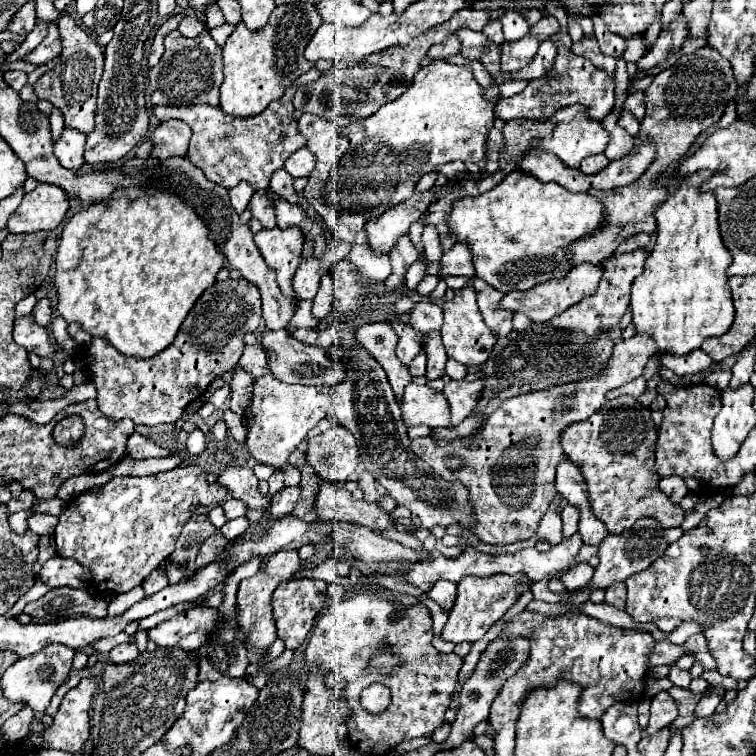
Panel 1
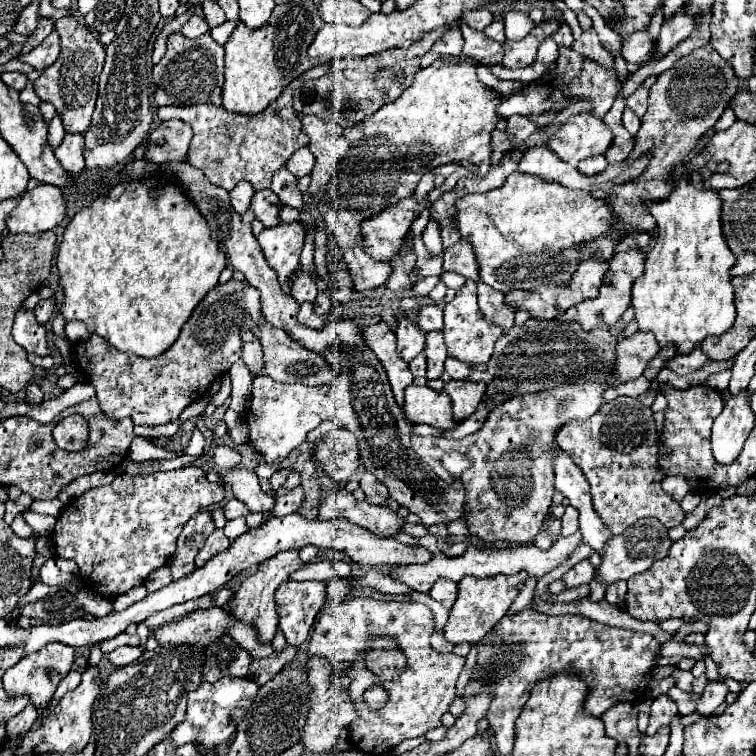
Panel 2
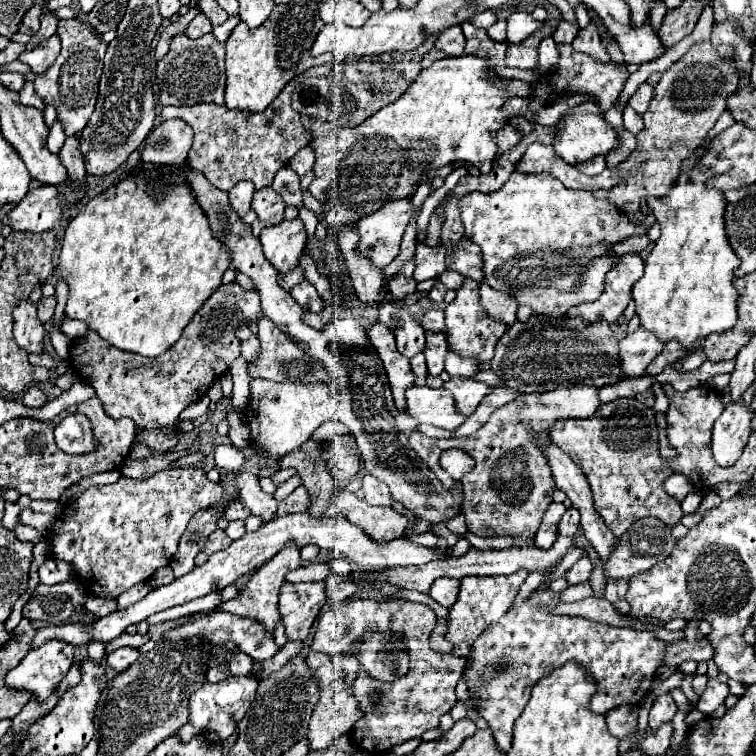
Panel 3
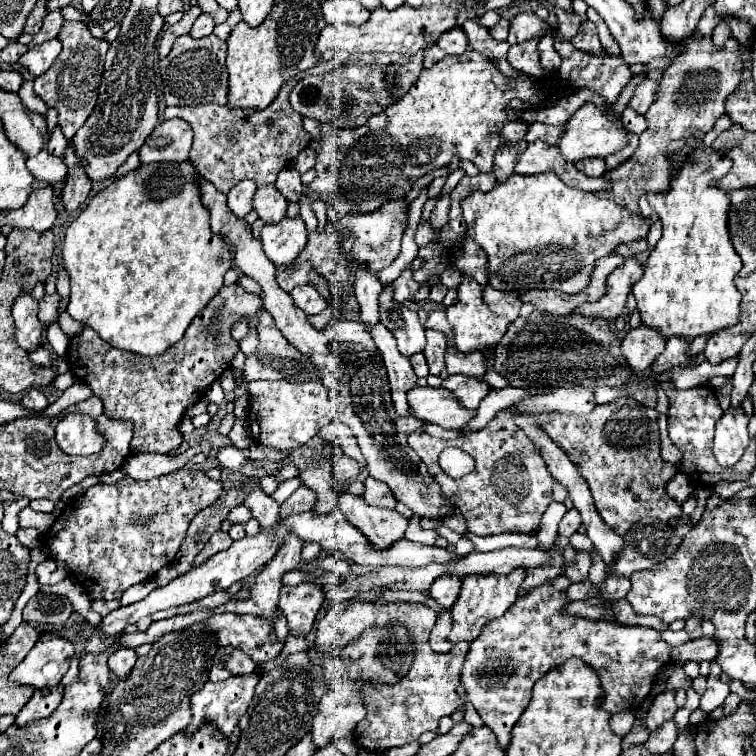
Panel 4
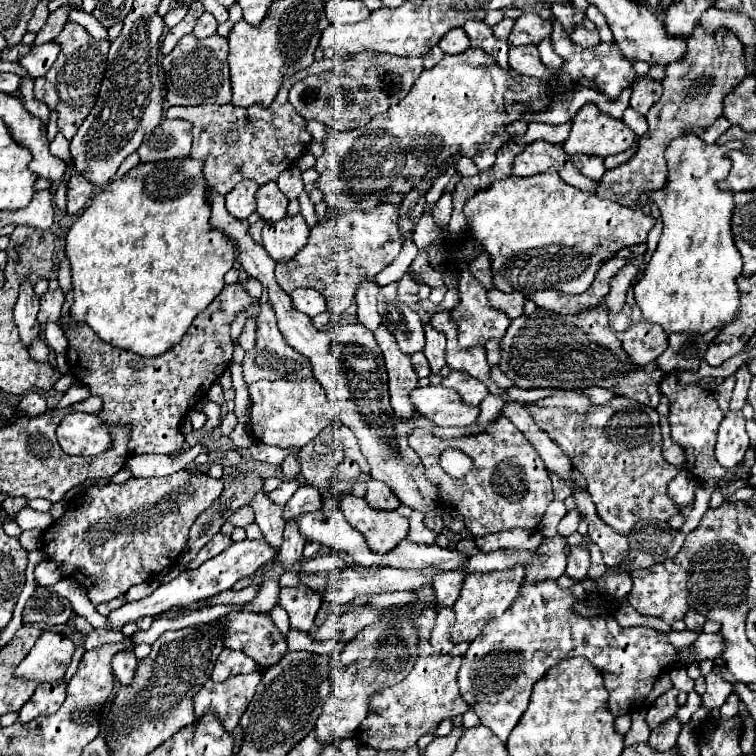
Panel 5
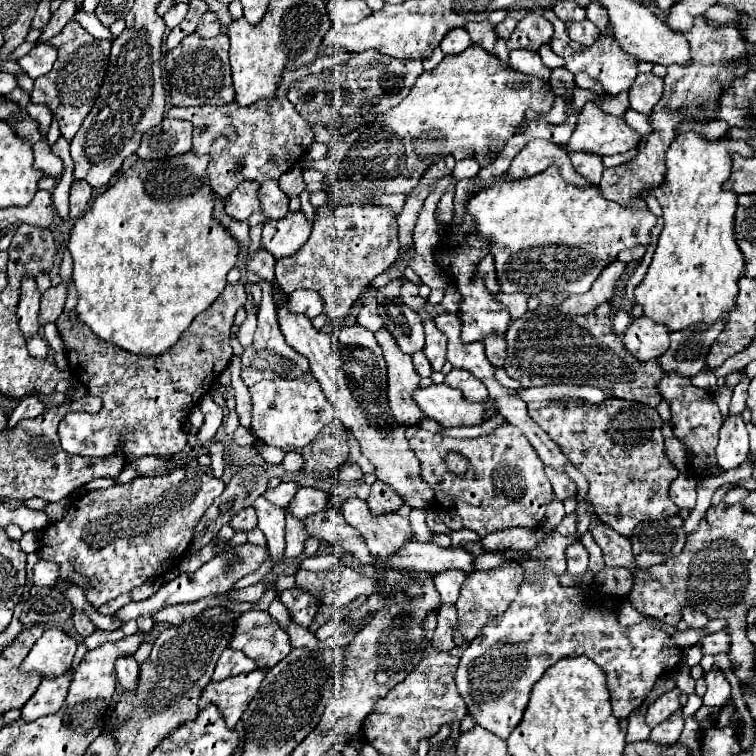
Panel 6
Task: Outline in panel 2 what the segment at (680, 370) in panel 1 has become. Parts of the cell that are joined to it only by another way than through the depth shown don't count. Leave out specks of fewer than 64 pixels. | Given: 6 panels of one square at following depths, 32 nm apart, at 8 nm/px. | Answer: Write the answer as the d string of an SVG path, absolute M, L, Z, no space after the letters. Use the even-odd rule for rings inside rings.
M696 348L696 350L692 350L690 354L674 356L674 358L666 360L666 366L668 366L670 370L674 370L676 374L690 374L690 372L696 372L696 370L704 368L708 362L710 362L708 356L706 356L700 348Z

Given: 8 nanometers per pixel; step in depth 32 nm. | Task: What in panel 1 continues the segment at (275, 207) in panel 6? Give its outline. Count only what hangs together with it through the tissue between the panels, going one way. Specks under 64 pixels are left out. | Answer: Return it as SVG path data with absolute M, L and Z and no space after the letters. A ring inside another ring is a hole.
M252 194L250 210L252 210L252 216L262 224L262 228L274 228L276 226L274 210L270 206L270 200L264 194Z

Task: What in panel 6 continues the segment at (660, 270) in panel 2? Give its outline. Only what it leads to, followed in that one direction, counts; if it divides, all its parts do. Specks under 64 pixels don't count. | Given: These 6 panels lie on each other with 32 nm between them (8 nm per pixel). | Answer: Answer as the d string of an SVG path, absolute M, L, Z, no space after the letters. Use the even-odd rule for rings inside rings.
M682 132L666 152L664 184L652 190L662 206L664 230L644 280L634 288L634 296L644 316L664 324L670 332L696 326L706 330L718 318L726 322L736 308L738 278L744 268L734 238L736 192L720 190L732 170L732 152L752 156L752 148L742 140L706 142L696 132Z

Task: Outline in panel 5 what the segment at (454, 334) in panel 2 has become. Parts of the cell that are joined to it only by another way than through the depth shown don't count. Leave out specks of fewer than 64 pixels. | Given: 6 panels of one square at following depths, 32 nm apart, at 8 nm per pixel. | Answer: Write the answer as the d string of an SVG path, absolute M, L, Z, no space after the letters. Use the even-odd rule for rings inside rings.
M460 268L460 284L458 284L458 294L460 294L460 306L450 310L450 318L452 322L458 326L458 344L460 348L472 348L476 344L484 346L486 342L494 340L494 342L500 342L510 320L506 314L494 310L486 298L486 288L466 270L466 268Z

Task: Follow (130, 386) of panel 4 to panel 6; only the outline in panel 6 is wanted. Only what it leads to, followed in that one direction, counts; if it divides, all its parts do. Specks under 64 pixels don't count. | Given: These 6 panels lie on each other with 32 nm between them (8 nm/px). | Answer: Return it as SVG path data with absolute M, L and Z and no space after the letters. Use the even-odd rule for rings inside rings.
M226 284L224 292L200 316L196 316L196 320L190 324L184 336L168 352L164 352L164 356L156 358L124 352L122 348L116 348L114 344L100 340L86 324L76 326L76 312L62 314L56 320L56 326L66 342L66 358L70 364L70 372L82 386L88 388L88 394L102 398L102 410L98 414L68 413L60 422L58 436L60 442L66 444L64 452L78 456L108 456L110 452L116 452L120 442L124 442L122 448L126 460L150 454L172 458L174 454L182 452L186 446L186 434L182 430L182 424L186 422L190 410L200 404L200 400L216 384L222 370L230 364L232 358L230 328L236 312L242 306L246 306L246 302L248 294L242 284Z

